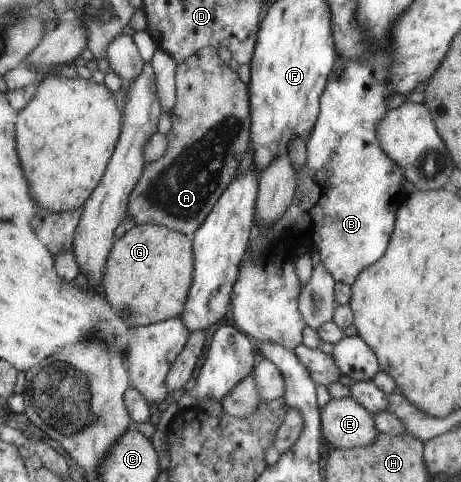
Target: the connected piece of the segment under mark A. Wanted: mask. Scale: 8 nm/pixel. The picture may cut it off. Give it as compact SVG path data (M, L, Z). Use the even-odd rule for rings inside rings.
M203 47L184 61L176 63L174 87L175 102L169 112L171 126L164 135L167 141L165 154L142 168L141 178L130 192L127 214L137 225L161 225L189 235L197 230L213 210L214 204L229 186L229 180L235 176L235 168L239 166L247 144L250 144L250 106L247 106L250 104L250 96L247 96L248 86L217 56L213 47Z

